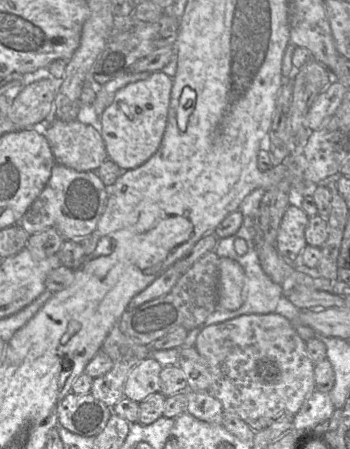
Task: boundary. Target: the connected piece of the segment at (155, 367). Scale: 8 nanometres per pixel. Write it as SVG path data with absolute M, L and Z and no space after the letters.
M151 356L139 362L129 373L124 385L124 398L140 403L160 389L162 366Z

